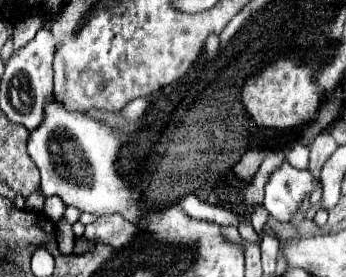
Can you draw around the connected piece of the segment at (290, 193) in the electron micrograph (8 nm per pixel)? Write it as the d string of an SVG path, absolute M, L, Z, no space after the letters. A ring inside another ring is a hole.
M288 161L278 167L266 189L264 189L264 207L276 221L292 221L300 211L306 197L322 187L322 181L316 181L310 171L294 169Z

